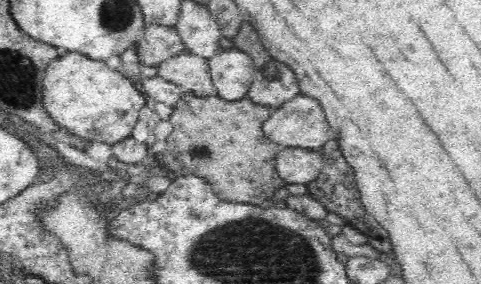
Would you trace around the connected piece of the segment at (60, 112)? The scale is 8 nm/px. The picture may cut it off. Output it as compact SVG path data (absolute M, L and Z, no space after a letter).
M77 51L68 52L65 56L50 62L43 84L42 101L49 116L60 127L87 142L104 142L112 145L127 139L139 120L141 109L146 105L145 96L141 95L122 72L109 68L103 60L91 60L91 57Z

